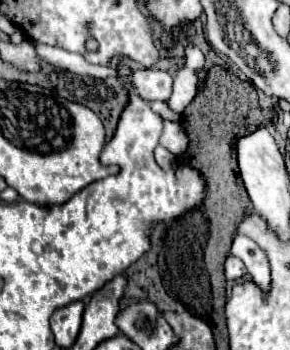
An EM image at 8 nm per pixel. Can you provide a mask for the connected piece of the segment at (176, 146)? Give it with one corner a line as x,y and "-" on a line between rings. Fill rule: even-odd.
165,121
163,123
163,133
161,133
159,145
169,149
171,153
183,153
187,149
187,143
189,143
187,133
179,121

